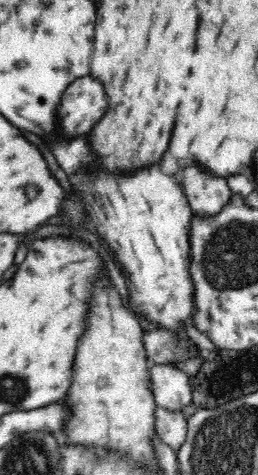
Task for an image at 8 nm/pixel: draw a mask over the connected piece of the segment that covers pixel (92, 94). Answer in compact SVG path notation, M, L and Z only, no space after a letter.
M90 74L74 80L61 95L56 126L61 138L88 134L108 109L103 85Z

